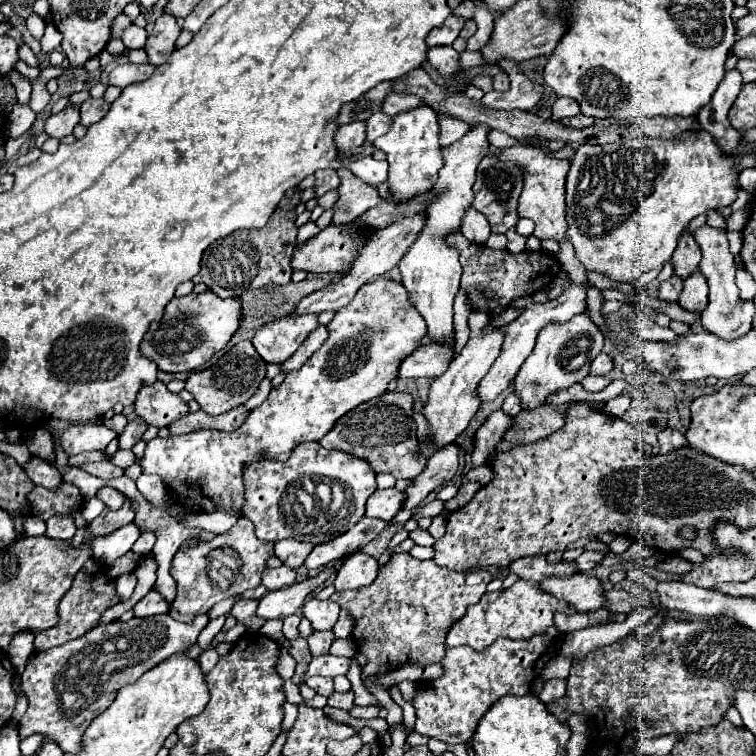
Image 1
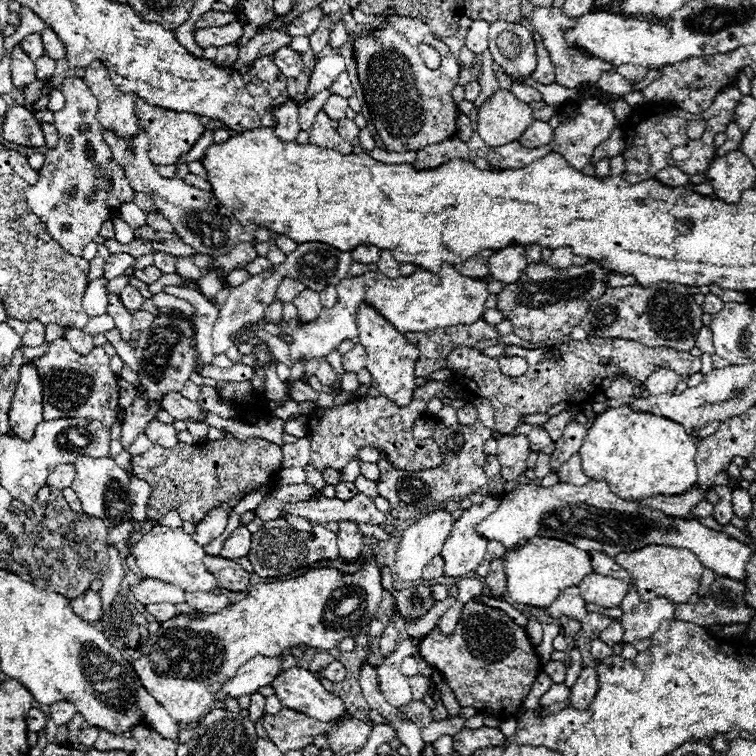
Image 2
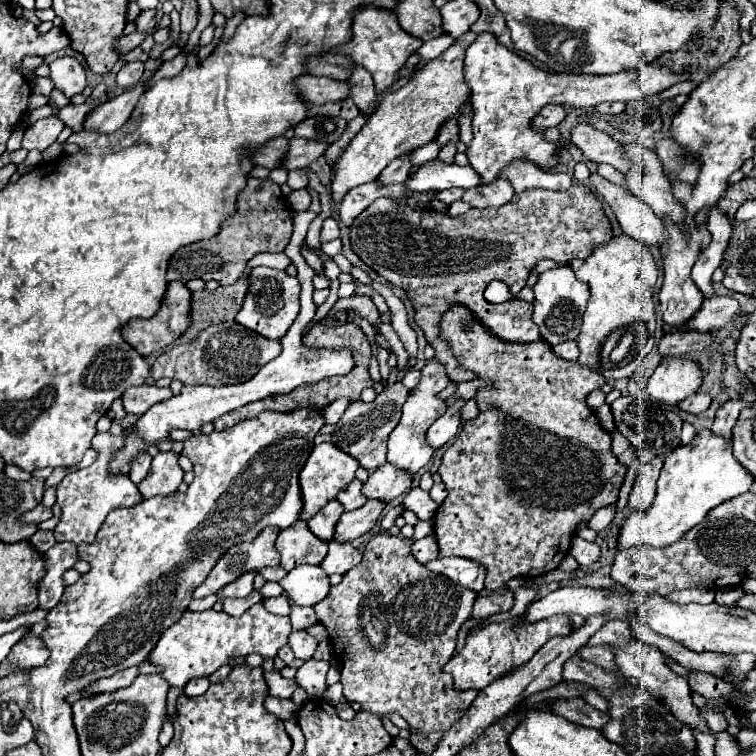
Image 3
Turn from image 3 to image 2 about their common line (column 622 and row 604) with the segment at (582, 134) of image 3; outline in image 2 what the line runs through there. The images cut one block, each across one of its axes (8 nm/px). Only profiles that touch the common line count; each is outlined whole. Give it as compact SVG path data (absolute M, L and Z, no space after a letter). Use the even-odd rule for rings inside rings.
M162 602L162 604L148 604L146 610L148 610L158 622L166 622L168 618L174 618L176 614L180 614L174 604L166 604L166 602Z

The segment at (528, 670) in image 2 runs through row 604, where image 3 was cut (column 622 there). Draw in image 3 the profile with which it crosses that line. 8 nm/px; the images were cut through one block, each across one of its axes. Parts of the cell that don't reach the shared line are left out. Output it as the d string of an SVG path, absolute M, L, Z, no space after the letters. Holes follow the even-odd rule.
M460 304L456 308L450 308L444 314L444 318L440 322L440 328L442 328L444 340L450 342L450 348L452 348L454 356L458 358L458 362L464 368L478 372L482 380L490 380L490 382L496 382L496 384L494 384L494 388L484 388L484 390L478 392L478 396L476 396L476 404L480 408L478 418L464 422L462 432L456 436L456 440L452 442L452 446L444 452L444 458L442 458L442 464L438 468L438 474L442 476L442 480L446 484L448 498L444 500L444 504L438 506L438 510L434 514L434 536L436 536L436 542L440 546L440 556L462 556L462 558L476 560L476 562L484 564L486 570L488 570L488 576L486 576L486 592L496 592L510 578L516 578L516 576L522 576L522 578L538 578L538 576L542 576L546 572L556 570L558 564L562 562L562 558L570 550L570 542L574 538L576 528L582 522L588 522L594 516L596 510L618 502L618 492L620 492L620 488L624 484L628 466L622 466L616 460L616 456L610 450L610 442L612 442L610 432L600 426L596 412L590 410L588 404L586 404L586 396L592 390L602 388L602 384L604 384L604 376L602 374L592 372L590 368L584 368L578 362L568 362L568 360L556 358L556 354L552 352L552 348L544 340L538 340L538 342L532 342L532 344L510 344L510 342L502 342L496 336L492 336L472 316L472 312L468 308L460 306Z

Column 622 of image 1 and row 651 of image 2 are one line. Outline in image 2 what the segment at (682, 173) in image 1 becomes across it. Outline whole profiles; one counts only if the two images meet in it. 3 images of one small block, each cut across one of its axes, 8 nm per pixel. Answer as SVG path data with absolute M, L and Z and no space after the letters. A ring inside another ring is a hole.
M368 560L356 574L340 574L334 568L316 568L304 576L274 582L274 584L256 584L252 592L238 604L232 604L218 614L180 614L168 622L160 624L156 634L144 644L142 656L134 662L134 670L142 686L160 702L176 722L196 722L208 714L214 694L228 682L236 670L254 656L278 658L288 646L306 644L312 648L336 648L338 642L346 636L358 636L368 630L370 620L374 618L380 598L382 598L380 572L374 560Z

